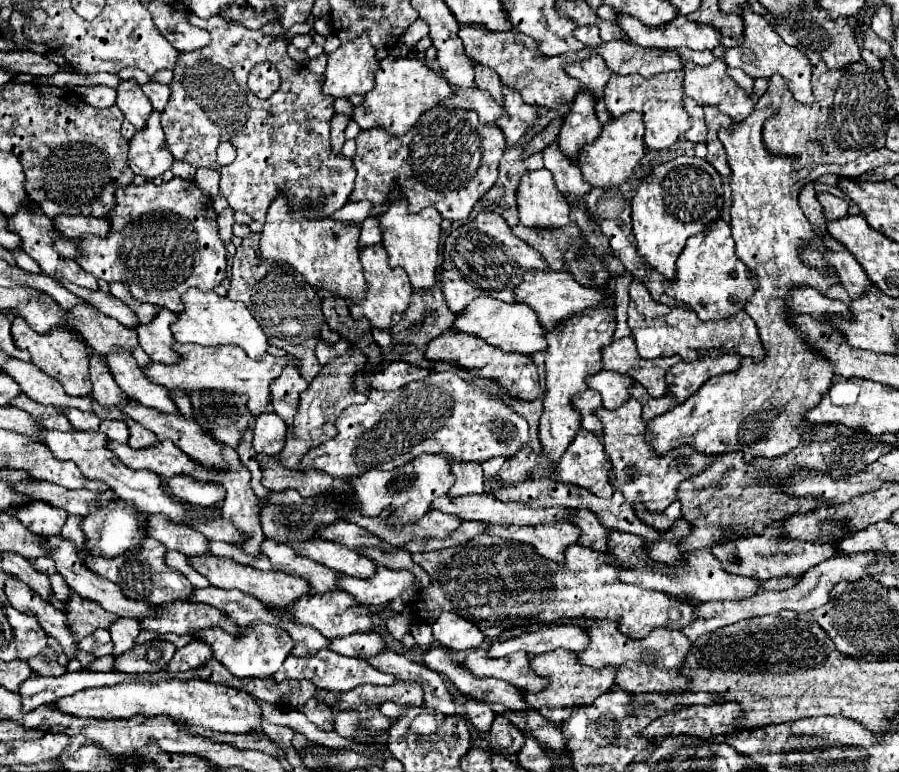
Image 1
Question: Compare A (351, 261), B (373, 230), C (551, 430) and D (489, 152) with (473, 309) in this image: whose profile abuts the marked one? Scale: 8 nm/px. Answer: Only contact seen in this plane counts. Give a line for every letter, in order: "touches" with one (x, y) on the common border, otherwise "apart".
A: apart
B: apart
C: touches (546, 341)
D: apart

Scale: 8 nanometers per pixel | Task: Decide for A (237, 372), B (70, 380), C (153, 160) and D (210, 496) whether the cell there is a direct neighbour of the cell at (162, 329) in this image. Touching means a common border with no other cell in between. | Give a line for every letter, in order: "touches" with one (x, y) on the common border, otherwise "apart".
A: touches (170, 364)
B: apart
C: apart
D: apart

